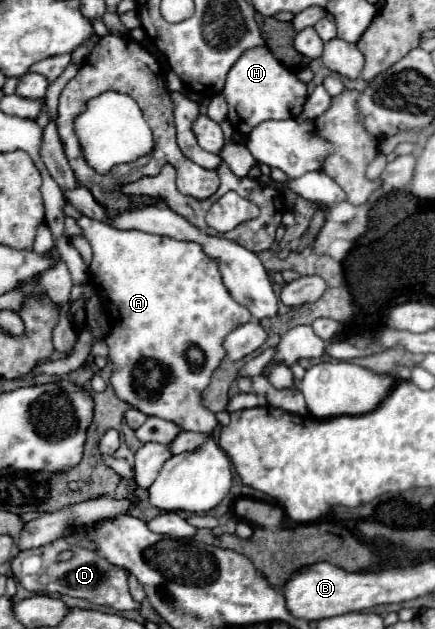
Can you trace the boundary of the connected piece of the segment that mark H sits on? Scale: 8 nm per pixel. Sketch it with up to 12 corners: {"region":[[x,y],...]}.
{"region":[[265,47],[247,49],[223,95],[235,129],[299,117],[307,85]]}

